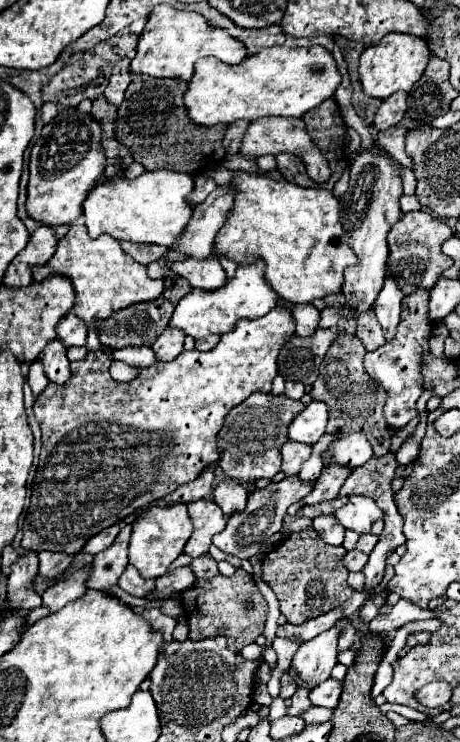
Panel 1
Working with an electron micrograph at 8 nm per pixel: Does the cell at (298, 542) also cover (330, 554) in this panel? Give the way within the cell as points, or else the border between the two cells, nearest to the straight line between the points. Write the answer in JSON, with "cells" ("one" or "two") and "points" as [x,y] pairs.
{"cells":"one","points":[[314,546]]}

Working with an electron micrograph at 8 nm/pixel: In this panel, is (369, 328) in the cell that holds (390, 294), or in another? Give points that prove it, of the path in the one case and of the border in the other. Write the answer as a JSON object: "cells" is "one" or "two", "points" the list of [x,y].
{"cells":"two","points":[[372,309],[374,311],[374,314],[376,315],[377,321],[381,324],[382,330],[384,331],[386,342]]}

